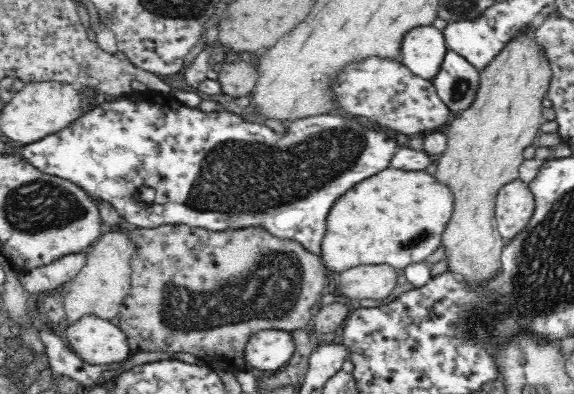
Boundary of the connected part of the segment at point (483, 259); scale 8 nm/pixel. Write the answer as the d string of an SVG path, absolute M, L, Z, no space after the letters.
M529 26L509 40L486 69L480 71L479 87L471 105L460 111L449 123L449 129L445 129L447 147L437 161L435 177L451 188L454 209L449 225L443 233L442 246L446 251L445 258L448 259L447 269L455 272L459 279L470 285L485 283L497 273L495 267L499 267L505 243L497 230L494 215L496 197L504 185L518 178L518 169L524 160L523 149L536 145L541 133L539 126L546 121L543 117L543 99L549 91L553 72L547 54L533 38L534 29L533 26Z

